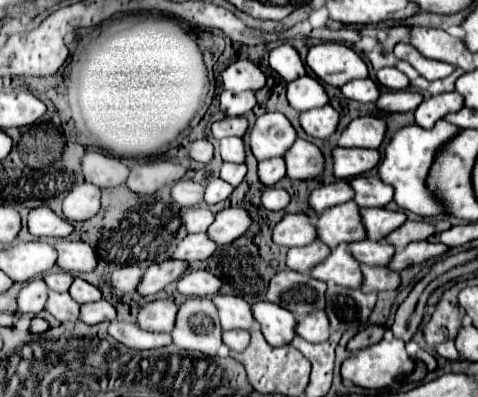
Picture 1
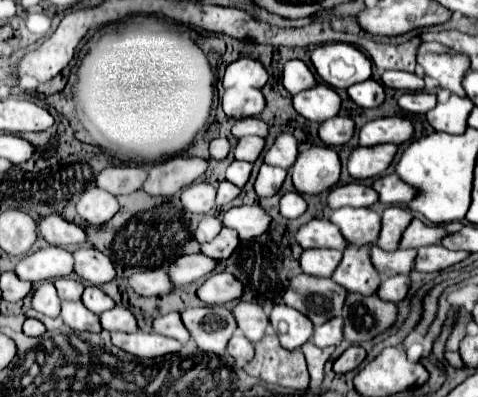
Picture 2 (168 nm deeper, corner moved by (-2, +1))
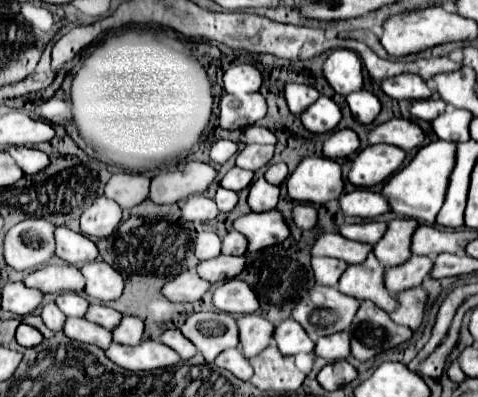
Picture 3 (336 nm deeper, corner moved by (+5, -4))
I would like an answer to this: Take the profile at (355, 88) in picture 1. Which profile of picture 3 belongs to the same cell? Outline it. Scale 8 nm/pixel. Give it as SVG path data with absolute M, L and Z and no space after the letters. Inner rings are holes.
M367 90L353 92L347 96L347 104L359 124L371 124L381 112L381 102Z

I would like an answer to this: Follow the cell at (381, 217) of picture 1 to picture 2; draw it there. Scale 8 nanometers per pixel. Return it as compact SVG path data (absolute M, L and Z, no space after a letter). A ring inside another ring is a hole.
M388 207L382 211L382 229L376 245L384 251L394 251L398 249L398 241L412 221L412 213L402 207Z

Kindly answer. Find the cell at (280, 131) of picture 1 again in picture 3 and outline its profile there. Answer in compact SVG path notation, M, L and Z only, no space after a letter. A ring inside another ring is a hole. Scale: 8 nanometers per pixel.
M283 162L271 164L271 166L267 168L267 172L265 172L265 180L267 180L269 184L275 184L275 186L281 186L287 176L289 176L287 164L283 164Z

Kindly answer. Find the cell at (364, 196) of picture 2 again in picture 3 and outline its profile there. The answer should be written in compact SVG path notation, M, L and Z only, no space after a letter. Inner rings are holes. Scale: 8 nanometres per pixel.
M357 188L353 192L347 192L341 196L339 202L345 216L377 218L389 212L389 202L383 196L379 196L379 192L367 188Z

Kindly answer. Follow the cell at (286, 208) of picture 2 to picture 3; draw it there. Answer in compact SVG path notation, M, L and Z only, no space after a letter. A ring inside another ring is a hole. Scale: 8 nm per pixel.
M311 204L295 206L293 208L293 220L295 220L295 226L311 230L317 226L317 210Z

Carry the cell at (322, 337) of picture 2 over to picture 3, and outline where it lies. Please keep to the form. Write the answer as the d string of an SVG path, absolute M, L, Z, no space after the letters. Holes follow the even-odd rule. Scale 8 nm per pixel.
M339 332L333 336L325 336L321 340L317 340L315 346L315 354L321 356L327 362L335 362L335 360L347 360L351 356L351 348L349 348L349 334L347 332Z

